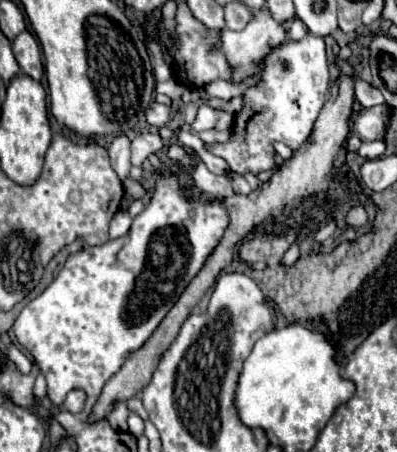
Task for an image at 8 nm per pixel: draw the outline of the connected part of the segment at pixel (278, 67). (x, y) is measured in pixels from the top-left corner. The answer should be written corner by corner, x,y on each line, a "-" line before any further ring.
307,34
301,40
285,40
279,48
273,48
265,60
259,64
259,72
261,72
261,80
247,88
243,92
243,108
235,114
235,126
231,130
231,138
225,144
207,144
205,148
223,158
229,168
237,174
259,174
263,170
273,170
275,168
275,150
273,144
275,142
285,142
287,146
291,146
291,150
301,148
307,138
311,136
313,124
325,104
325,94
329,91
330,72
327,54
325,54
325,42
321,36
313,36

